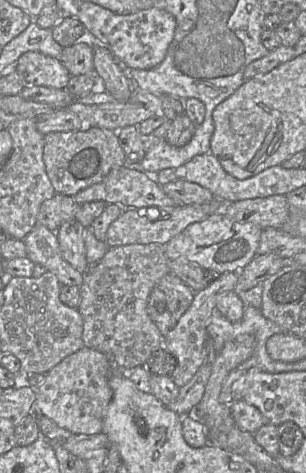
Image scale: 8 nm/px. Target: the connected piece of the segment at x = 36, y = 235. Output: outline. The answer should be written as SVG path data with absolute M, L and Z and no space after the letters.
M36 225L23 239L26 257L34 264L52 272L61 285L80 287L84 274L73 268L62 256L56 232L45 226Z

